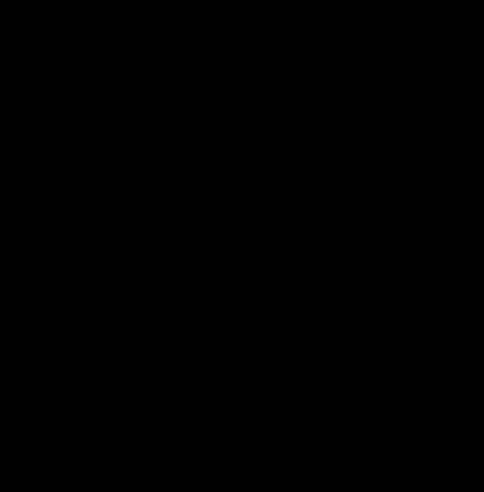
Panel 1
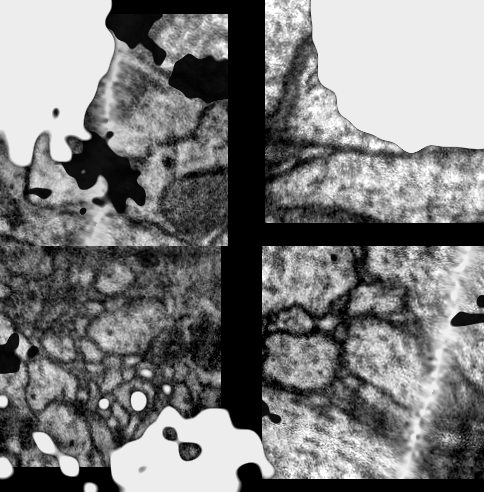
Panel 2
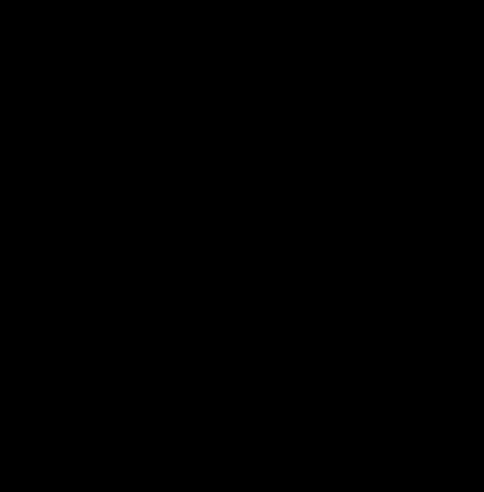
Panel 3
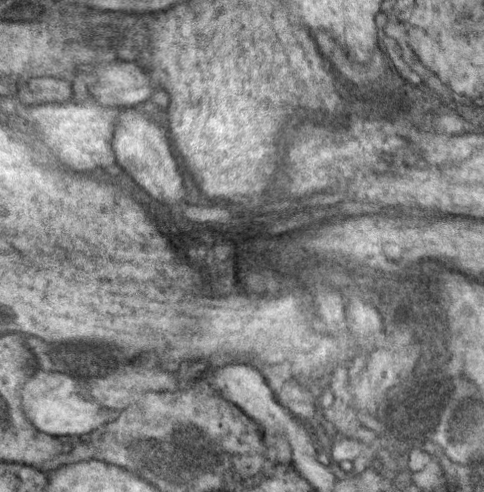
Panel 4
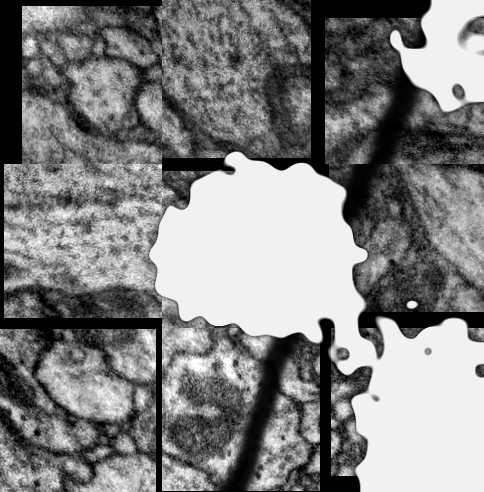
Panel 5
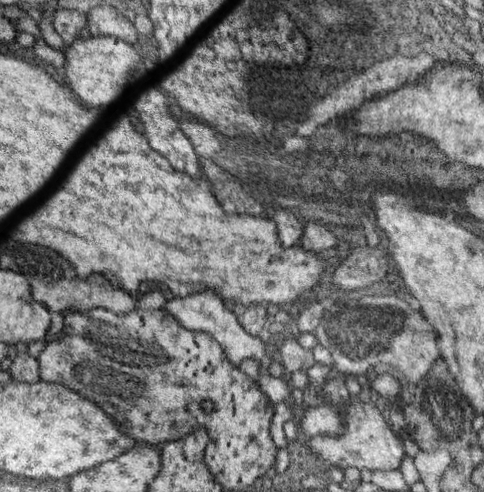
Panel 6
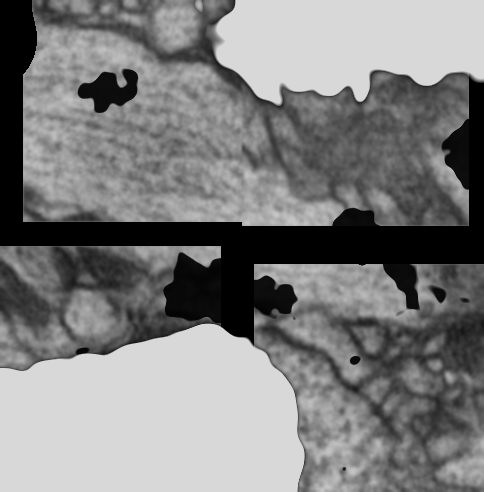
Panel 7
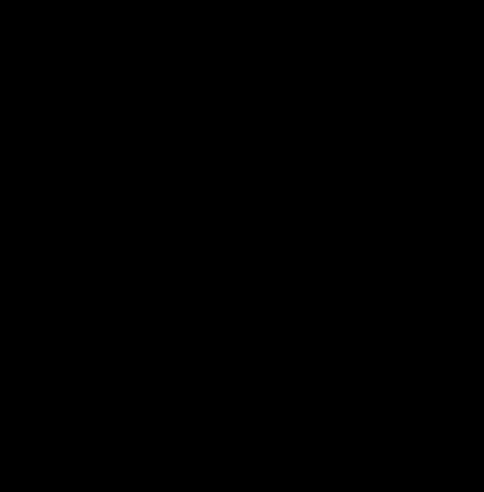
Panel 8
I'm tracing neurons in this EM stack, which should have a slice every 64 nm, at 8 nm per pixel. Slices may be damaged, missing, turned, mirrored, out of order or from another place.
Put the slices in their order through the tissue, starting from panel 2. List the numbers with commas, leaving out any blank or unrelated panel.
2, 4, 5, 6, 7

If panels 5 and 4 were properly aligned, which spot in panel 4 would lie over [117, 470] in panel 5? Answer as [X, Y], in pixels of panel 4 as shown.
[68, 476]

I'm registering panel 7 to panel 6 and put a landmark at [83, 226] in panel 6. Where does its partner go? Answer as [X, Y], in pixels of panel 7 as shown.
[199, 217]

